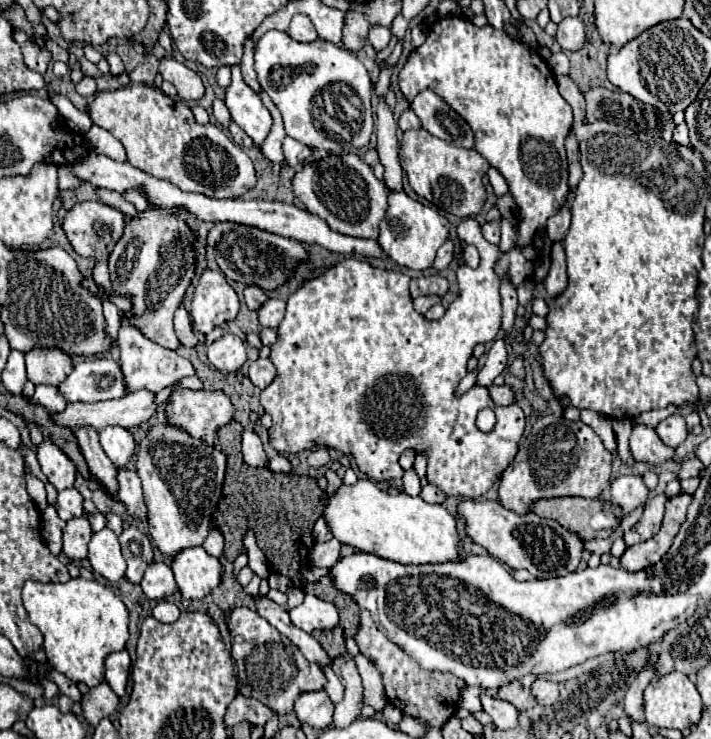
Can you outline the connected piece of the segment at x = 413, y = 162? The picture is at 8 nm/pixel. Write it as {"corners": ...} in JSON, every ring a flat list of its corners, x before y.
{"corners":[[424,128,410,130,404,132,402,138,402,168,408,174,412,190,428,202,434,202,444,212,454,216,474,216,482,212,486,202,484,176,490,164,476,150,456,148,436,136,430,136]]}

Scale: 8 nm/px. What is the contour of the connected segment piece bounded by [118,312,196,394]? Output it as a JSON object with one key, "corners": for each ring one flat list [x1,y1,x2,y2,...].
{"corners":[[120,312,120,330,118,330,118,348,120,348,120,368,122,368,122,376,124,376,124,384,126,384,126,392,136,392,136,390,150,390,154,394,158,394,162,388,174,384,176,380,184,378,184,376,194,376,196,370,192,366,190,360,178,356,174,350,162,348,160,344,154,344,152,340,148,340,146,336,142,336,142,332,138,332,138,328,134,328,124,312]]}

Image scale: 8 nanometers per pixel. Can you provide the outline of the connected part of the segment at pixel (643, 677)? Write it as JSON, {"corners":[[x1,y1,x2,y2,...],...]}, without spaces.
{"corners":[[648,664,638,676,636,676,636,680,630,684,630,688,628,688,628,692,626,692,626,698,624,698,624,712,626,712,626,716,630,718,630,720,634,720,634,722,644,722,646,718,644,718,644,708,642,708,642,704,644,704,644,688,650,684,650,680,654,678,656,674,654,674,654,668]]}

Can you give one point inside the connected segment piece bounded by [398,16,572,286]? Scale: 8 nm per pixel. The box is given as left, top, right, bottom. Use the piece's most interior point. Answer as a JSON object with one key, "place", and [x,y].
{"place":[504,89]}

